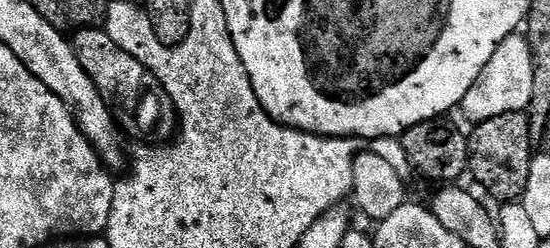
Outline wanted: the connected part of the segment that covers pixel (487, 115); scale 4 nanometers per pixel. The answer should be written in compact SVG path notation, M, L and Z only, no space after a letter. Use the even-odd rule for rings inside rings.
M521 32L505 37L496 47L496 55L488 59L488 67L480 71L480 79L472 83L468 95L464 95L460 109L466 112L470 123L496 119L496 115L520 113L530 108L532 83L534 82L534 56L529 40Z

